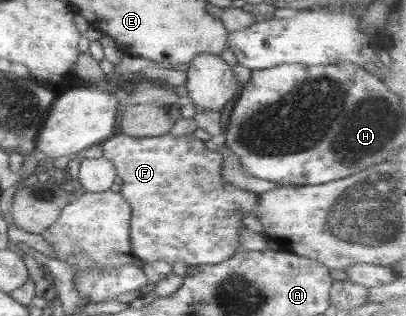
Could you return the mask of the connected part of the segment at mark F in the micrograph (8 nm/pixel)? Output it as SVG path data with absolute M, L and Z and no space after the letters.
M164 133L152 138L131 138L112 134L101 144L102 157L113 164L120 196L129 204L129 241L131 252L142 262L162 260L168 264L182 262L187 267L218 264L228 260L238 249L241 231L240 215L255 214L258 195L223 181L222 156L204 148L192 134L172 137Z

